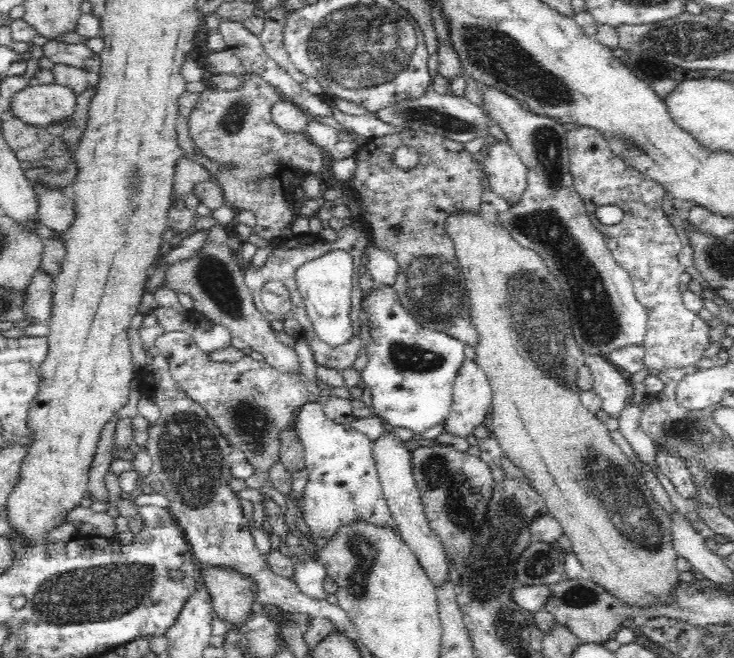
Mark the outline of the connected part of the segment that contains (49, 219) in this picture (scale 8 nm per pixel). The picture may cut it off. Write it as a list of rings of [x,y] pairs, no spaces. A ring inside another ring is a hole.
[[[41,184],[33,186],[38,195],[38,218],[40,222],[54,233],[64,234],[68,228],[72,228],[72,222],[76,218],[74,200],[68,193],[48,190]]]

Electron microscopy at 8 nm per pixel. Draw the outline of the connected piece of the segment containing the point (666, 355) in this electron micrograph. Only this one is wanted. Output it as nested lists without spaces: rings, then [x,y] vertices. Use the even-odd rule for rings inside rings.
[[[578,126],[567,131],[566,138],[574,188],[584,202],[591,223],[606,237],[606,246],[612,256],[630,275],[636,298],[646,309],[647,332],[642,344],[645,347],[645,366],[656,373],[662,368],[696,364],[714,342],[710,337],[712,328],[708,321],[686,309],[682,301],[679,283],[686,266],[678,260],[682,240],[662,210],[662,200],[668,195],[666,189],[617,158],[598,130]],[[610,204],[622,208],[624,216],[617,224],[604,225],[595,215],[596,208]]]

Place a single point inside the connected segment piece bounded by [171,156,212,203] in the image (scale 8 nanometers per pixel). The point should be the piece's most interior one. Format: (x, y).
(188, 173)

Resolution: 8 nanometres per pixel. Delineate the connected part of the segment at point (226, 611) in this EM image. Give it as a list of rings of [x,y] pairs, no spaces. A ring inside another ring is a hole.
[[[219,568],[199,570],[198,574],[201,574],[201,580],[208,587],[218,618],[230,622],[232,626],[240,626],[239,622],[255,611],[253,582],[249,578]]]

